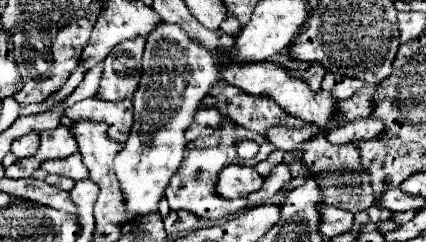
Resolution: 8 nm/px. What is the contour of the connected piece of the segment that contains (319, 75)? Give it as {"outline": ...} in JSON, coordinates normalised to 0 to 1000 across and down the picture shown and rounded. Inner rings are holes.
{"outline":[[[730,256],[721,289],[674,289],[678,306],[716,331],[735,380],[754,380],[754,331],[763,322],[768,306],[768,281],[758,264],[744,264],[744,256]]]}

